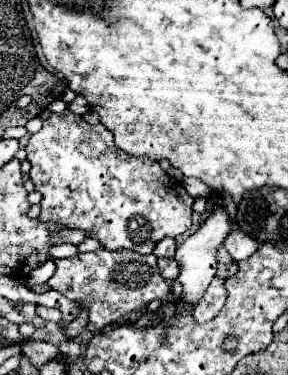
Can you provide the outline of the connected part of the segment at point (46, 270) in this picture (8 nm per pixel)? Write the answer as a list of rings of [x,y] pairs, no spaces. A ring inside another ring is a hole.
[[[47,260],[43,266],[31,270],[31,274],[29,274],[27,280],[25,280],[25,286],[27,286],[27,288],[33,288],[33,286],[37,286],[37,284],[45,284],[53,272],[55,272],[55,264],[53,264],[51,260]]]

